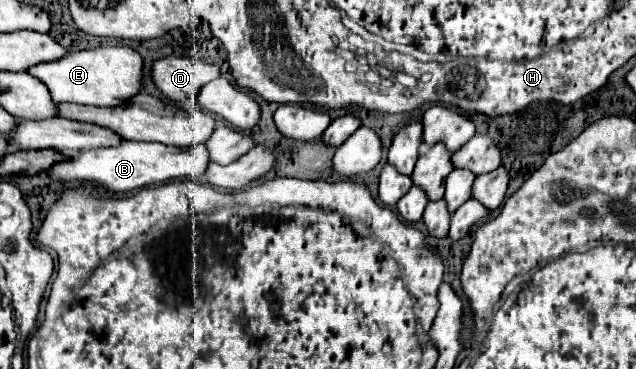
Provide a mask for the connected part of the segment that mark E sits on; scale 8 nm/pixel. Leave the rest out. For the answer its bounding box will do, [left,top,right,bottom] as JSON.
[28,46,142,106]

